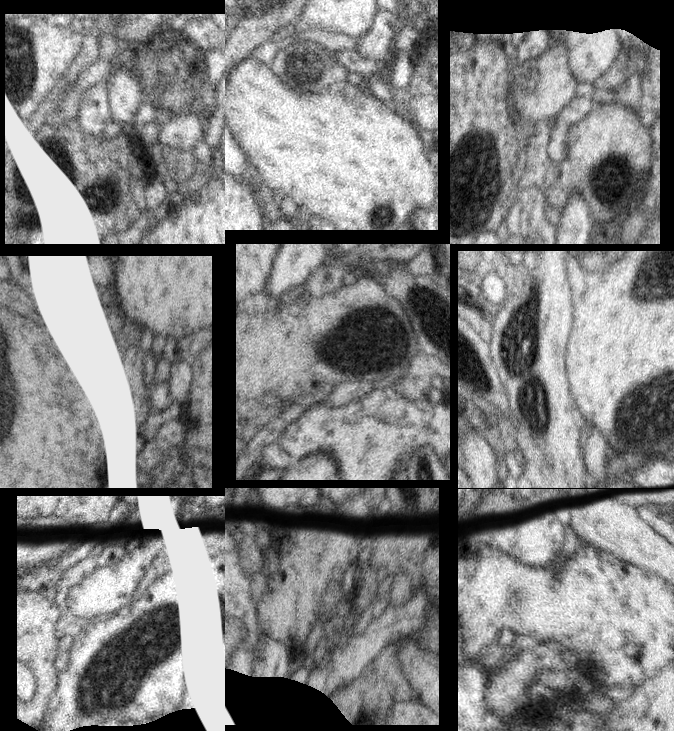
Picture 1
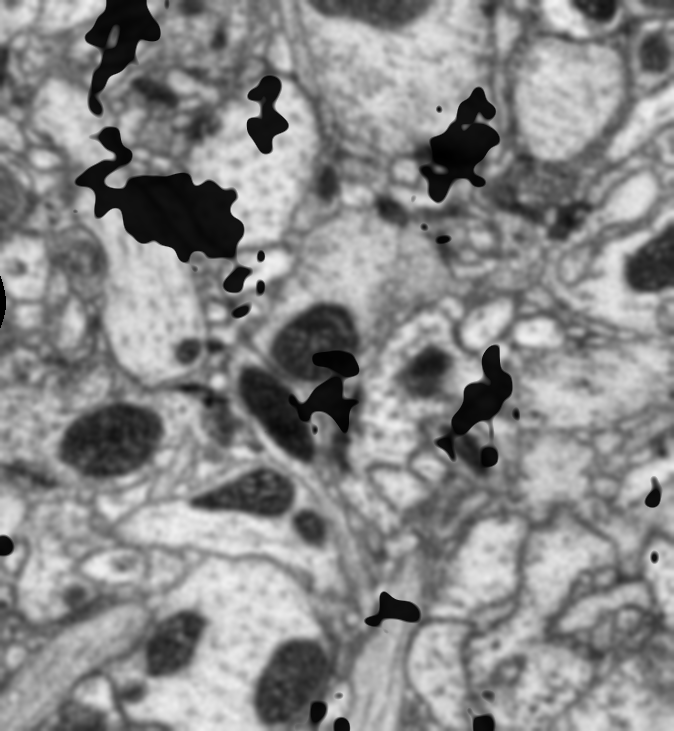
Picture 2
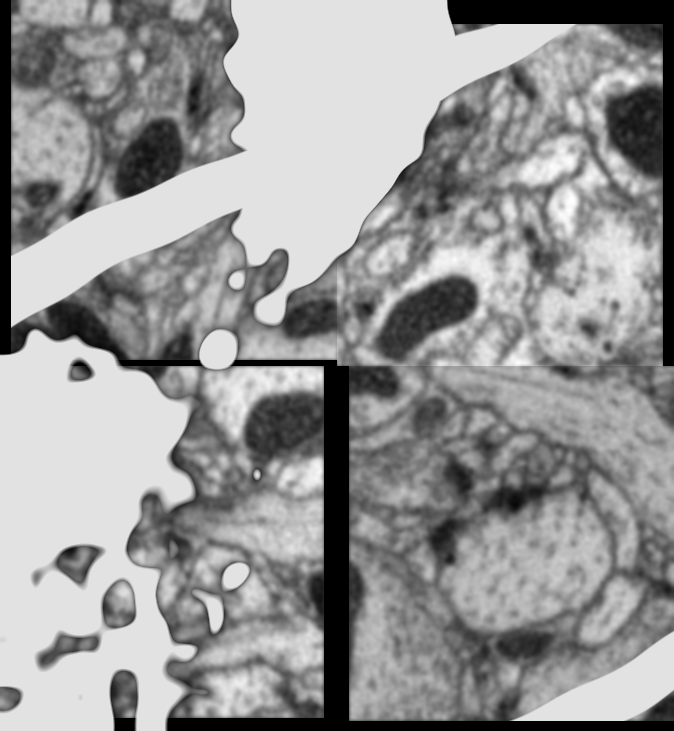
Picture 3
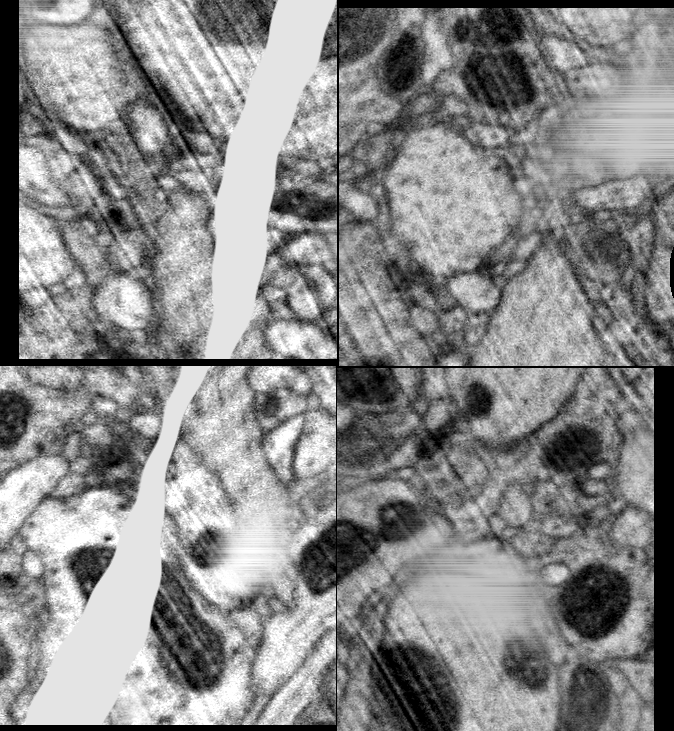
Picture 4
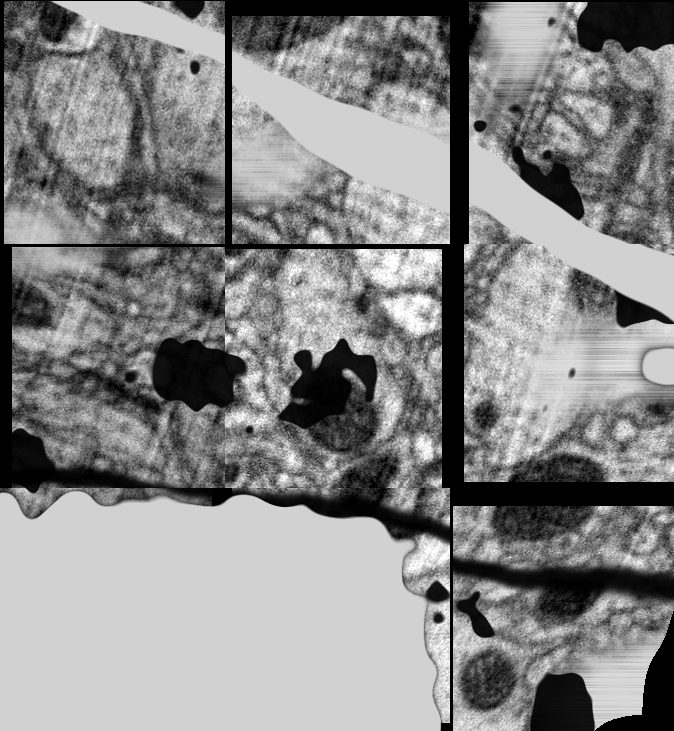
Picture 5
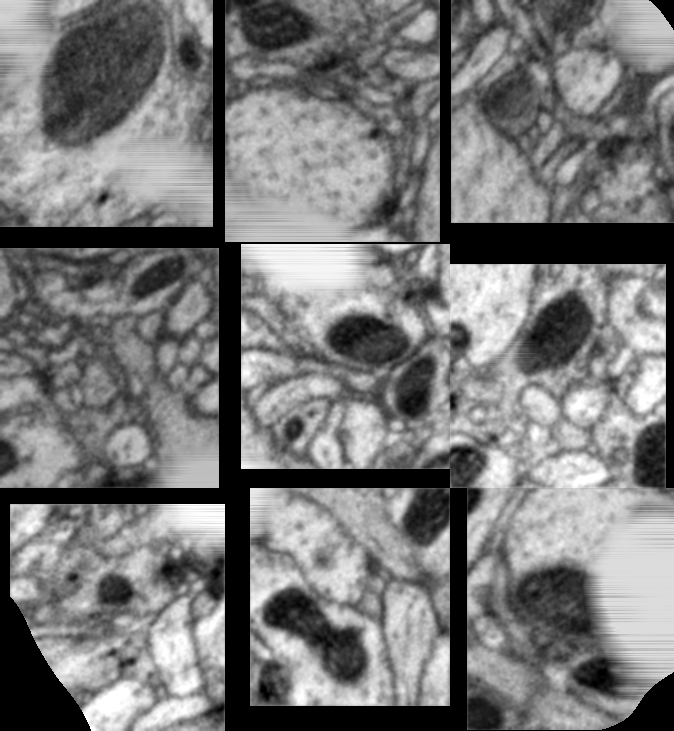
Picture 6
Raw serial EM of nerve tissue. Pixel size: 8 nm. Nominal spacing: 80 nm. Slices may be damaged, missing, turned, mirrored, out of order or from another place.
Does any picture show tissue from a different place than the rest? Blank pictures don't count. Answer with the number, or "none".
none

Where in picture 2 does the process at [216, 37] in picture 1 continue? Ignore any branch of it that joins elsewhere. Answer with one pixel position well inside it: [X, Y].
[9, 137]

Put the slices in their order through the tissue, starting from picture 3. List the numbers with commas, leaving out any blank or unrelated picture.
3, 2, 1, 5, 6, 4

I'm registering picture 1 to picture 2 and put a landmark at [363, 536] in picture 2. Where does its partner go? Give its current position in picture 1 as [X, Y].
[526, 459]

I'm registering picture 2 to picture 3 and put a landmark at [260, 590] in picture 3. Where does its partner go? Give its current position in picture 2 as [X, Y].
[435, 694]

